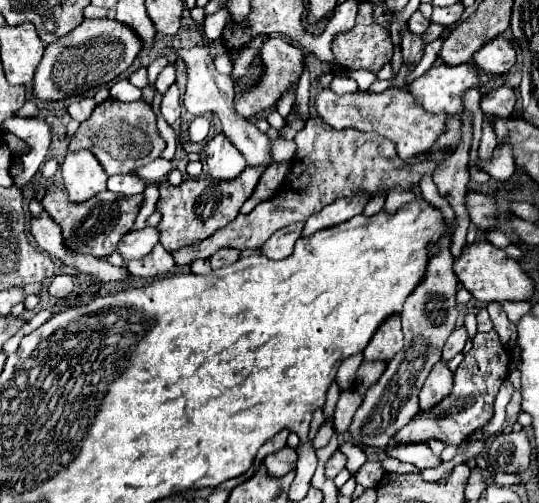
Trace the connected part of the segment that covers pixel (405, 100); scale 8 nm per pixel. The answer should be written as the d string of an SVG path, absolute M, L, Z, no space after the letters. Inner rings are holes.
M321 89L313 101L317 115L329 123L333 129L347 129L355 127L357 131L373 131L381 137L393 141L397 145L397 153L403 159L413 157L415 153L427 153L435 149L437 135L445 129L447 115L431 115L421 109L405 89L385 89L383 93L369 93L369 91L355 91L347 95L337 95L331 89Z

